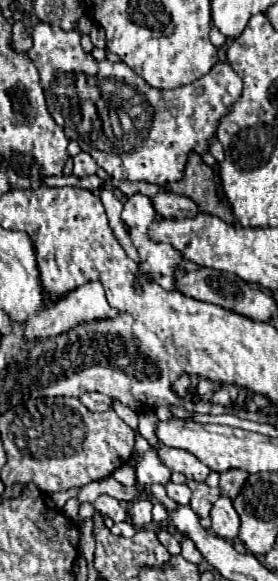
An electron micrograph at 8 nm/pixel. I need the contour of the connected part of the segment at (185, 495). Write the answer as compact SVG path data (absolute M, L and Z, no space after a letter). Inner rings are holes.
M169 482L165 486L165 490L167 490L167 496L173 498L181 506L183 504L189 504L189 500L191 500L191 490L189 490L187 484L173 484L173 482Z

